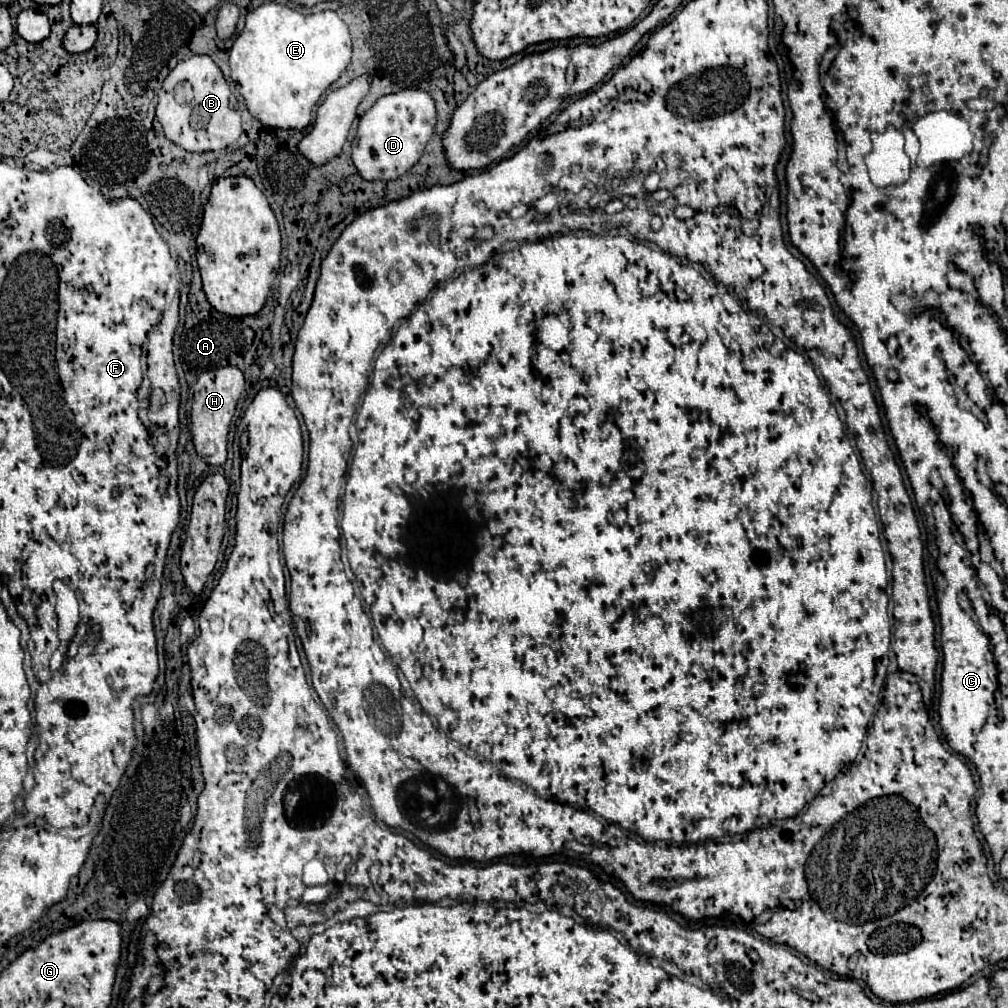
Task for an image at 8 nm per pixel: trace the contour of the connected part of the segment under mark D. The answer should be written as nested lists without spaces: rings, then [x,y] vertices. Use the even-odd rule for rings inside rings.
[[[407,90],[379,98],[365,112],[353,144],[353,164],[363,180],[397,180],[417,164],[423,148],[433,136],[435,104],[423,90]]]

